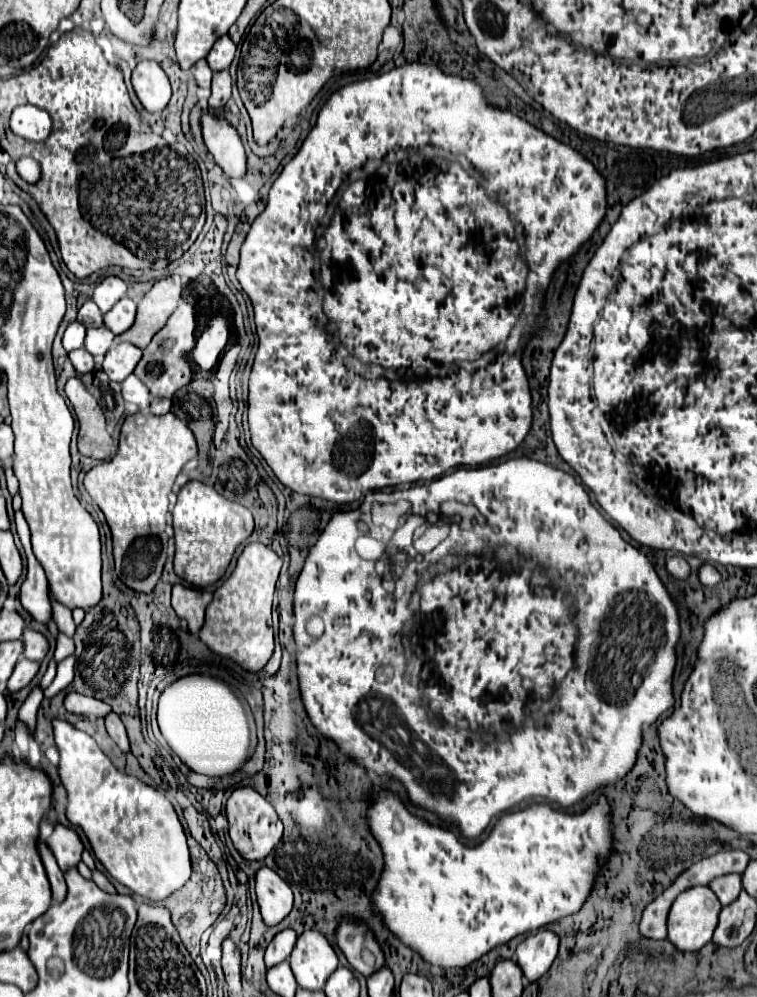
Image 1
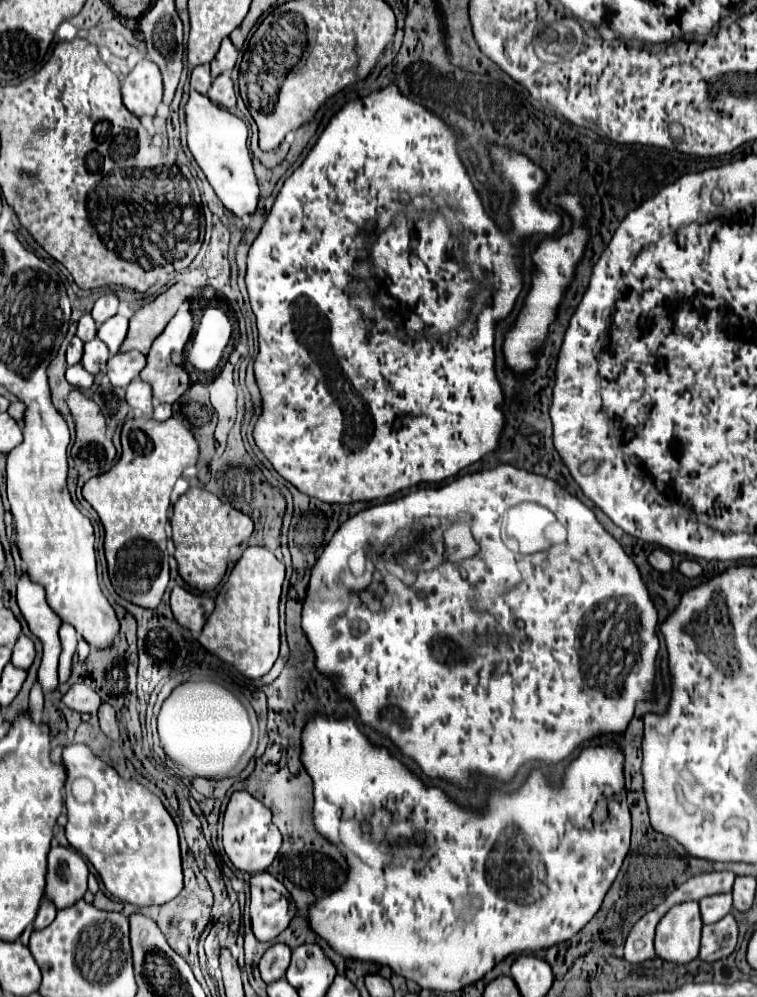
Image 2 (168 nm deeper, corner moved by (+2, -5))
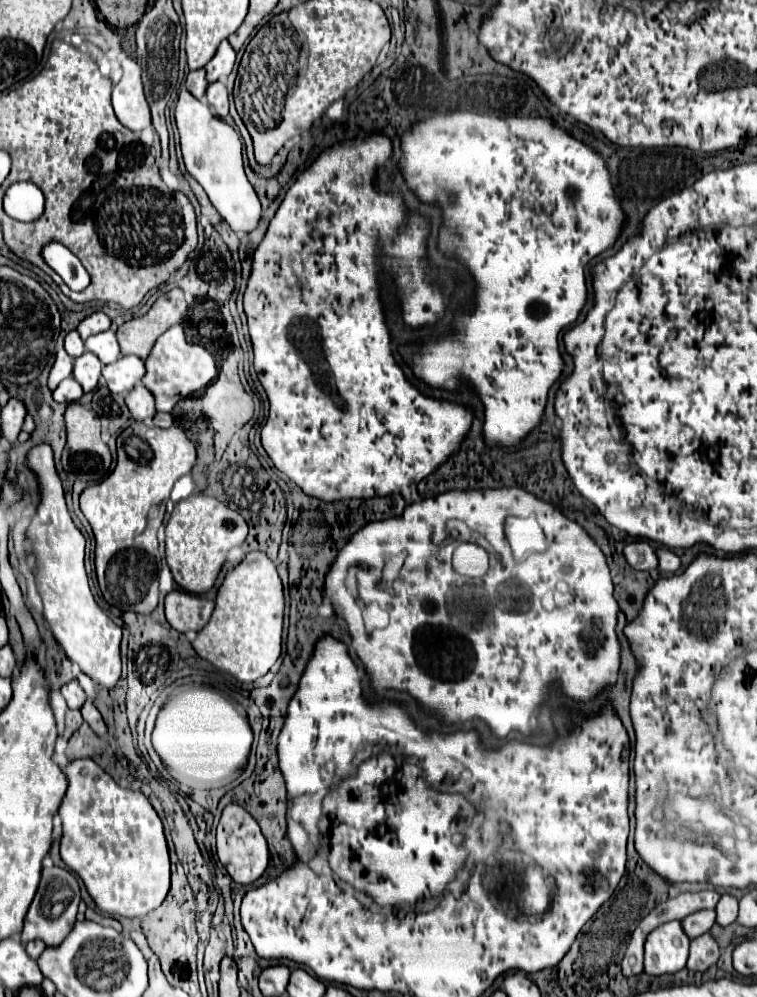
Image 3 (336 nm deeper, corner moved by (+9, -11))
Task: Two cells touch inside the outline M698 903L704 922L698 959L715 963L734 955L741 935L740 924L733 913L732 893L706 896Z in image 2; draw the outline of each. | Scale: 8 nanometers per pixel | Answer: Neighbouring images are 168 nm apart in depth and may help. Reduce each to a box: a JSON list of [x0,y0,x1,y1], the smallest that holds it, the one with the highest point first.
[[698,893,734,925],[698,913,741,963]]

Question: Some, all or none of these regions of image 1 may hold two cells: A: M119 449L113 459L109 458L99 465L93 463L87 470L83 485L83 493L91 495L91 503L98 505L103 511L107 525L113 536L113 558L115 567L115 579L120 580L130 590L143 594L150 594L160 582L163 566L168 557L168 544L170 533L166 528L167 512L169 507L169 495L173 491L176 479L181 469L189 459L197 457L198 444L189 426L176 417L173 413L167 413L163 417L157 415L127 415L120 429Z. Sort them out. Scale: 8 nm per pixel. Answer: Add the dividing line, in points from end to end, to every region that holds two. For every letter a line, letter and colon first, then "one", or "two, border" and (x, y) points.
A: one

